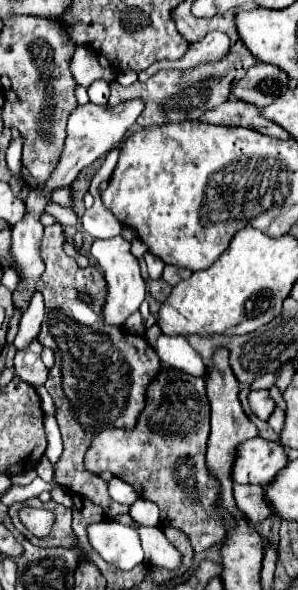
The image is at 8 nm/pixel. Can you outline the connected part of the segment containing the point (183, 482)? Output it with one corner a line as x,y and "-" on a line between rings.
163,369
159,375
147,385
147,401
135,429
105,429
93,437
93,445
85,455
85,469
99,475
103,471
111,471
115,477
129,483
141,499
149,499
161,509
161,525
173,525
181,529
189,539
193,549
205,551
215,543
221,543
225,537
225,529
229,525
221,521
221,517
213,511
217,501
219,485
215,477
209,475
205,465
205,449
209,437
209,401
205,397
203,377
195,377
177,369

